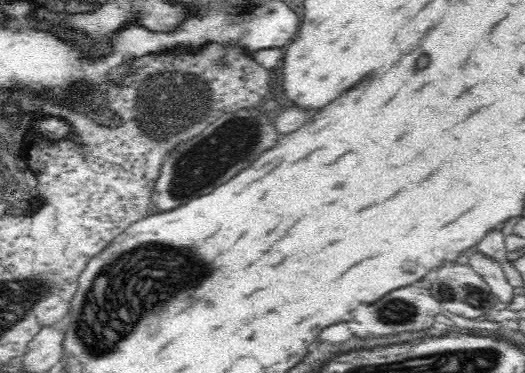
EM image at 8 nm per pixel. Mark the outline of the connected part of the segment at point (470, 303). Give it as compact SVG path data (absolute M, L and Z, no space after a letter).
M444 263L431 272L431 294L440 302L440 307L447 313L461 315L468 319L476 319L493 313L493 307L498 300L490 292L489 285L473 270L470 264Z

